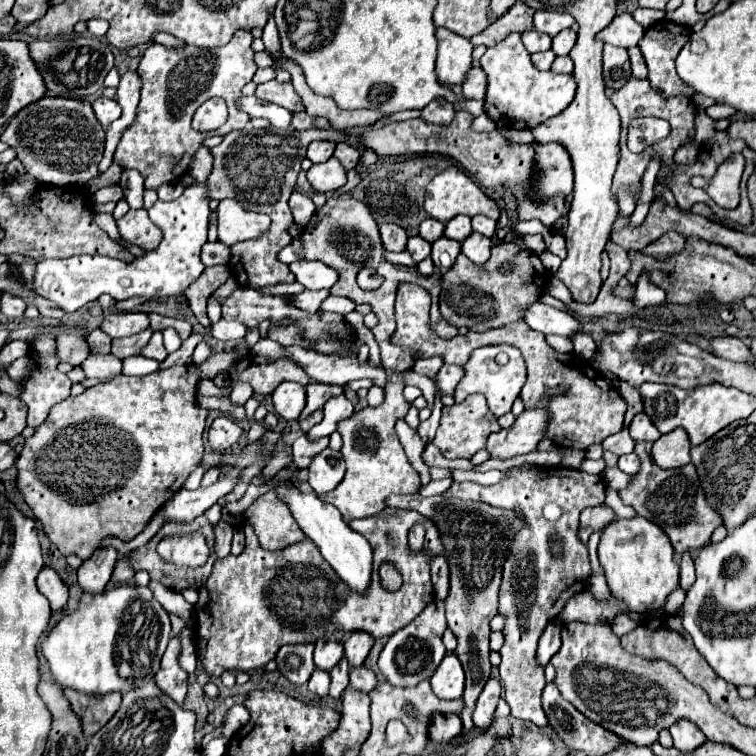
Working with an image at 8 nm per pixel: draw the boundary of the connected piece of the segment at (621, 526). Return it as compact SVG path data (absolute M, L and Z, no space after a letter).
M642 516L632 520L614 520L602 530L598 558L604 566L604 574L612 596L634 612L660 610L666 598L680 586L680 566L674 560L674 548L668 536Z

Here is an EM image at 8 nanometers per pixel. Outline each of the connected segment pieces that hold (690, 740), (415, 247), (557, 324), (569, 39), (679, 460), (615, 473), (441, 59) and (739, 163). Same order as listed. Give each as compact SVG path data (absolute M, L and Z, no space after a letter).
M678 720L676 724L672 724L670 734L674 738L674 746L682 752L690 752L706 742L704 732L700 732L700 728L696 728L696 724L692 724L690 720Z
M420 236L408 238L408 252L412 254L414 262L418 264L418 262L422 262L424 258L430 256L430 244L428 244L424 238L420 238Z
M542 302L526 308L524 320L532 330L538 330L542 334L558 334L564 338L572 338L578 332L584 332L582 322L578 318Z
M568 28L552 38L552 52L556 56L566 56L572 50L574 42L576 42L576 32L572 28Z
M684 428L662 434L652 448L652 458L660 468L680 468L690 462L690 440Z
M608 468L604 480L606 480L606 486L608 486L608 488L622 490L622 488L626 488L626 486L632 482L632 476L624 474L624 472L618 470L618 468Z
M446 28L436 30L438 38L438 58L436 58L436 74L440 86L452 90L452 86L462 86L466 74L472 66L472 42L468 38L456 36Z
M734 154L718 166L716 174L710 178L692 176L690 184L695 188L704 188L718 205L726 209L734 209L740 202L739 185L744 170L744 158Z

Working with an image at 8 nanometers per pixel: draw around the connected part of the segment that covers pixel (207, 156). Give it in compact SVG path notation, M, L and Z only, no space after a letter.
M200 147L196 156L194 156L194 162L190 165L189 173L194 178L194 184L200 184L205 182L213 167L213 157L210 153L210 149L207 147Z

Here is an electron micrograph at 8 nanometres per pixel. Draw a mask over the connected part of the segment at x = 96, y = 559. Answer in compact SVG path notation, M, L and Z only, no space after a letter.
M108 546L108 548L98 548L88 560L82 562L78 568L78 584L84 592L98 594L106 588L110 574L114 570L114 564L118 560L118 552Z

